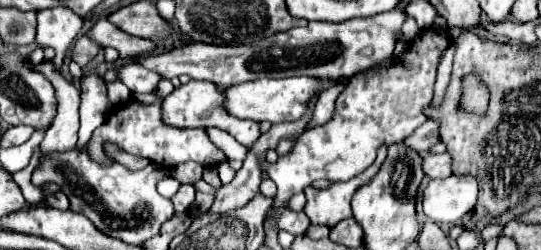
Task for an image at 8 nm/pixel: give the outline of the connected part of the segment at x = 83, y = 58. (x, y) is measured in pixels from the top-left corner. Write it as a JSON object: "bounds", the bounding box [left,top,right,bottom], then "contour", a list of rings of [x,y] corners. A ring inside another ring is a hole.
{"bounds":[71,36,99,68],"contour":[[[81,36],[81,38],[75,42],[73,50],[71,50],[71,60],[77,62],[77,64],[83,68],[83,66],[87,66],[87,62],[97,54],[97,50],[99,50],[99,44],[91,42],[87,36]]]}

